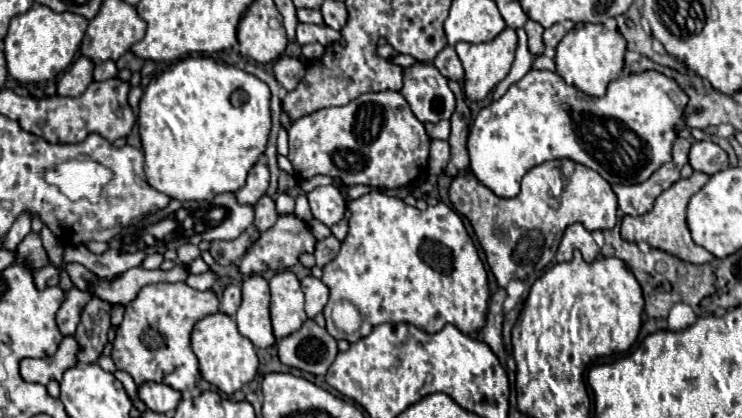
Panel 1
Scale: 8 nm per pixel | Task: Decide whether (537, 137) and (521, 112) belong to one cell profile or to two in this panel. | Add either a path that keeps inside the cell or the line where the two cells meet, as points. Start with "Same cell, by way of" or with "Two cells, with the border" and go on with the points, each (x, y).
Same cell, by way of (540, 128)

